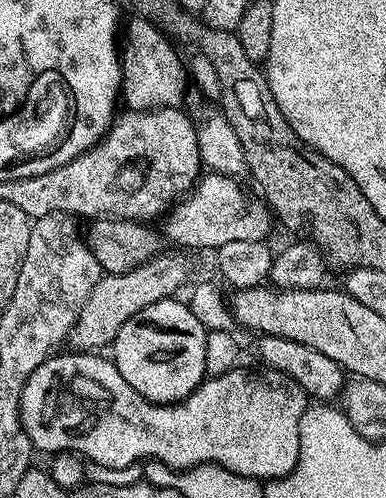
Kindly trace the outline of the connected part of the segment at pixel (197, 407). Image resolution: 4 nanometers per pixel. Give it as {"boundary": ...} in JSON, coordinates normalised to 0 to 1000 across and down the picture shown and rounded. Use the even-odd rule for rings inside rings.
{"boundary":[[[212,703],[176,709],[176,715],[145,711],[106,727],[106,735],[75,751],[65,783],[54,783],[54,847],[93,910],[202,912],[267,940],[301,944],[381,924],[415,924],[451,944],[508,940],[516,932],[567,932],[674,968],[725,964],[769,936],[780,839],[801,817],[801,789],[741,745],[692,735],[684,747],[648,747],[630,735],[611,735],[588,749],[528,761],[497,789],[453,811],[402,811],[324,767],[293,721]]]}

